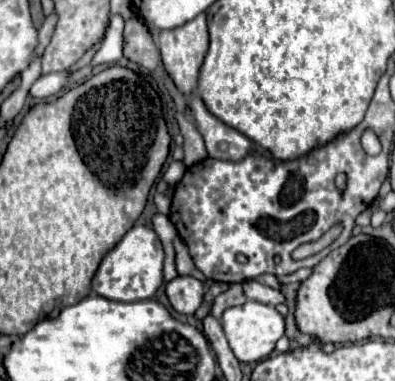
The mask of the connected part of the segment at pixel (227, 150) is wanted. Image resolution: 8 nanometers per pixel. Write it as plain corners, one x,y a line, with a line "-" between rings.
191,95
189,107
191,107
191,117
195,125
205,139
207,153
211,159
239,161
243,159
243,155
249,155
251,151
255,151
253,141
249,141
243,133
235,131
233,127
227,127
223,121
211,115
197,95

